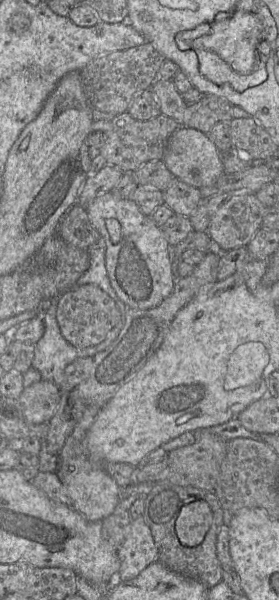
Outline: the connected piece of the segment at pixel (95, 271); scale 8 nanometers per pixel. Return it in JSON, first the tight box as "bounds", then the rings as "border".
{"bounds":[76,237,121,301],"border":[[[102,237],[99,238],[96,244],[87,248],[90,265],[89,268],[78,279],[76,286],[82,286],[84,284],[94,284],[100,287],[111,298],[117,297],[118,301],[121,301],[110,283],[110,279],[106,269],[105,250],[105,240]]]}

